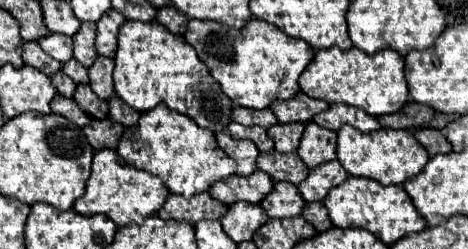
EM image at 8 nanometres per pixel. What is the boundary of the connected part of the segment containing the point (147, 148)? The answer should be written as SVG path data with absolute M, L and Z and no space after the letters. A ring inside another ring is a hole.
M158 104L156 108L142 112L136 124L136 132L138 138L144 142L144 148L140 152L132 152L132 150L118 150L118 152L122 152L132 166L158 176L172 194L194 196L206 192L214 182L236 174L234 158L230 158L216 144L216 138L214 134L210 136L208 128L200 128L196 122L192 122L192 118L168 110L168 106L164 104ZM164 148L168 148L166 160L164 154L160 158L160 152L164 152Z

